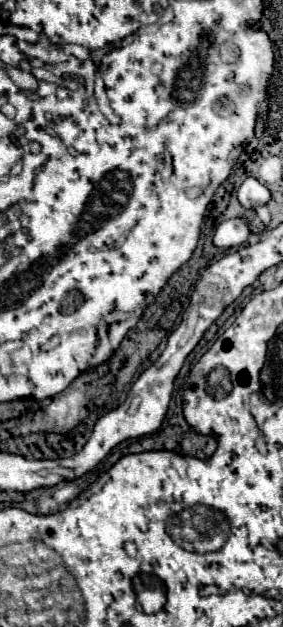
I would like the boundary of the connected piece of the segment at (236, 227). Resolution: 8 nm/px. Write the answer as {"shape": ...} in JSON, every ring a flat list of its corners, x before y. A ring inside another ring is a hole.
{"shape":[[228,219,218,225,214,233,214,245,222,249,244,245,250,237,250,227,244,219]]}

